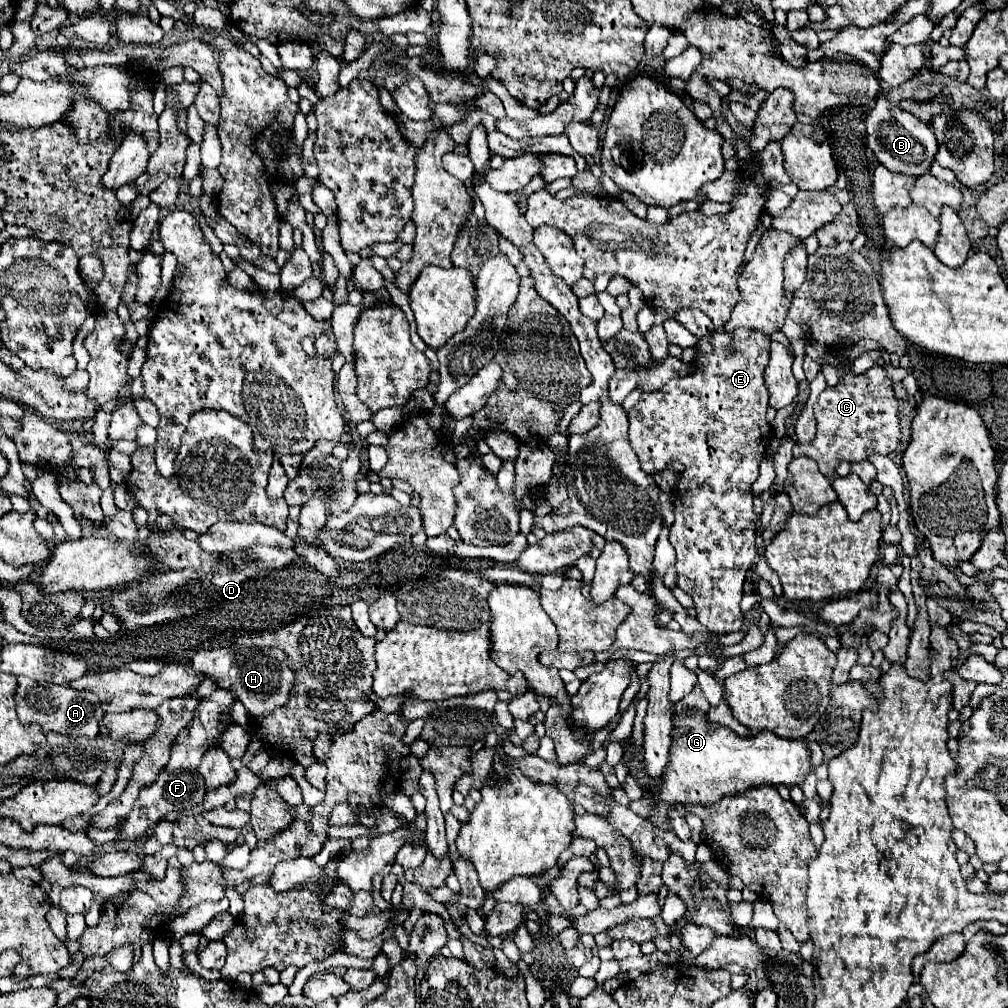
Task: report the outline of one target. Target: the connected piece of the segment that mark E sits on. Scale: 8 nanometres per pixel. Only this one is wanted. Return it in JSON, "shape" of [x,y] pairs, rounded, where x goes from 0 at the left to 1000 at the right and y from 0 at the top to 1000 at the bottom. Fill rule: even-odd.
{"shape":[[[711,326],[707,332],[695,334],[691,340],[691,354],[689,360],[693,362],[693,368],[689,372],[683,372],[678,376],[668,376],[662,378],[656,386],[652,386],[652,390],[640,390],[636,392],[636,396],[622,408],[624,414],[624,439],[628,443],[628,447],[632,449],[636,463],[640,469],[648,471],[654,469],[656,465],[662,465],[666,457],[674,457],[680,461],[678,473],[674,477],[674,482],[669,489],[669,511],[670,517],[664,523],[664,537],[672,547],[672,582],[676,582],[682,590],[688,592],[689,596],[689,604],[691,604],[691,614],[695,616],[695,620],[699,620],[703,626],[707,628],[727,628],[733,626],[737,622],[737,608],[733,606],[733,598],[737,592],[737,576],[739,576],[739,568],[741,564],[747,561],[747,557],[751,555],[751,545],[749,545],[749,509],[747,509],[747,491],[745,491],[745,481],[749,479],[749,475],[753,473],[753,459],[761,447],[763,441],[763,420],[759,416],[761,404],[763,404],[763,396],[753,396],[755,390],[759,390],[759,380],[757,380],[757,368],[761,364],[763,358],[763,332],[755,330],[755,328],[743,328],[743,326],[729,326],[729,330],[717,330],[715,326]]]}

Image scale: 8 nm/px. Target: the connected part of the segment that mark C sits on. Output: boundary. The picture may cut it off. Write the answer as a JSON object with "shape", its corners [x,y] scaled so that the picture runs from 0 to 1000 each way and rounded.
{"shape":[[[866,364],[854,372],[838,370],[828,384],[820,384],[809,400],[811,432],[805,439],[789,441],[789,453],[801,451],[813,459],[813,467],[818,473],[828,471],[834,457],[854,459],[866,449],[884,451],[894,434],[892,424],[892,398],[886,390],[876,364]]]}

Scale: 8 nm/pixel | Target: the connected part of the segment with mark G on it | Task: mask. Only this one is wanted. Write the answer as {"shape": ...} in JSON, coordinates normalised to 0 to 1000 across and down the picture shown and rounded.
{"shape":[[[678,703],[668,711],[668,739],[652,791],[666,799],[705,799],[715,791],[755,779],[795,779],[805,765],[805,745],[799,733],[775,733],[763,725],[735,731],[719,719],[705,717],[695,703]]]}

